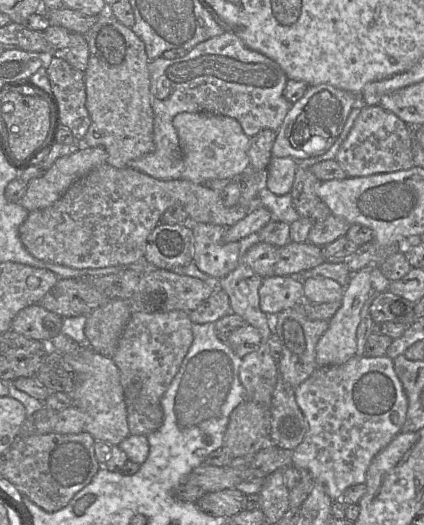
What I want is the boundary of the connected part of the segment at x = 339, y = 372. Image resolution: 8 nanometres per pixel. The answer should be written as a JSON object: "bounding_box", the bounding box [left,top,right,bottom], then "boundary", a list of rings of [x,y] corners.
{"bounding_box":[292,355,408,501],"boundary":[[[387,355],[382,357],[354,356],[340,365],[317,367],[308,379],[295,388],[295,397],[296,402],[308,423],[308,431],[302,443],[292,453],[292,466],[296,467],[298,470],[305,469],[309,471],[313,477],[314,483],[321,484],[333,501],[340,500],[343,493],[349,487],[366,482],[366,473],[371,462],[401,432],[408,409],[408,399],[403,389],[403,385],[395,372],[394,361]]]}

